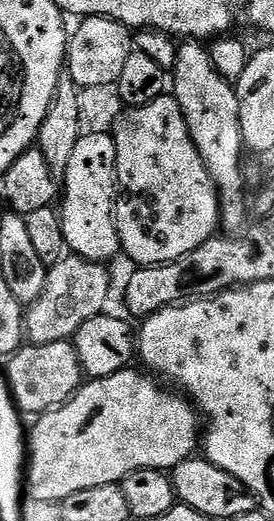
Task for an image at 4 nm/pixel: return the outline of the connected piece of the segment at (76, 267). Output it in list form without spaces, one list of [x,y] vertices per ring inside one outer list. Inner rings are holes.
[[[68,256],[60,264],[49,267],[44,292],[25,311],[25,337],[36,346],[73,339],[80,327],[107,309],[110,274],[106,269],[101,262],[89,262],[77,256]]]

